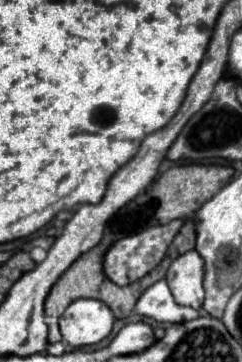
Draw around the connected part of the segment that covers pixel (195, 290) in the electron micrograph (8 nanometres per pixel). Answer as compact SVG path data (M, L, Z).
M193 249L171 263L165 281L175 301L179 301L179 305L201 309L205 297L203 275L205 275L205 259Z

